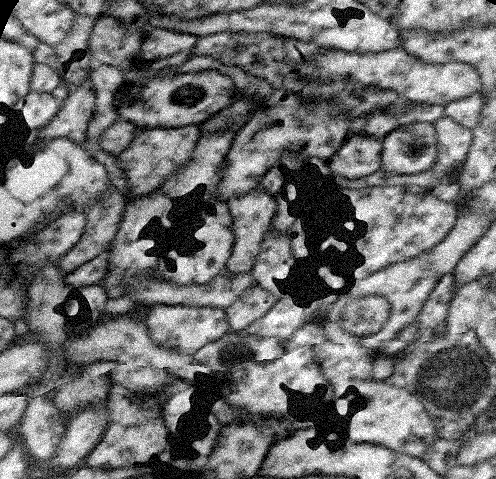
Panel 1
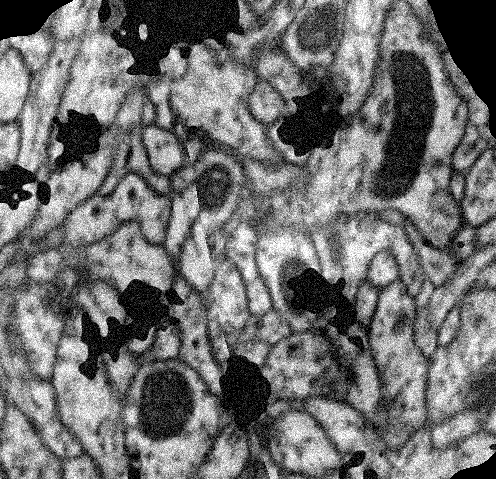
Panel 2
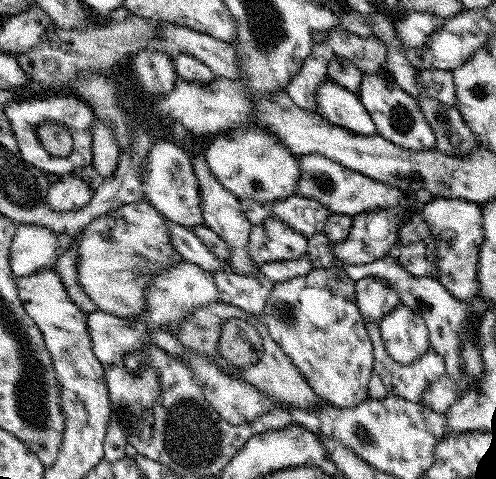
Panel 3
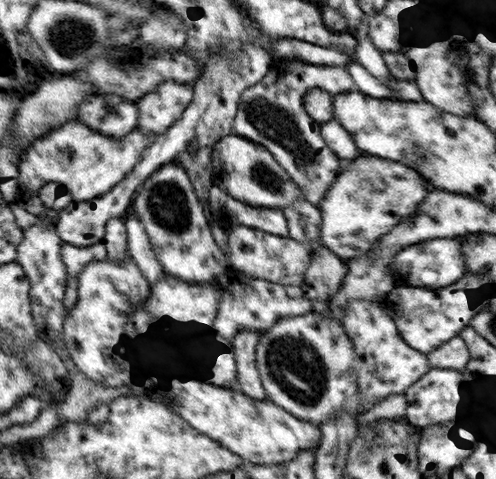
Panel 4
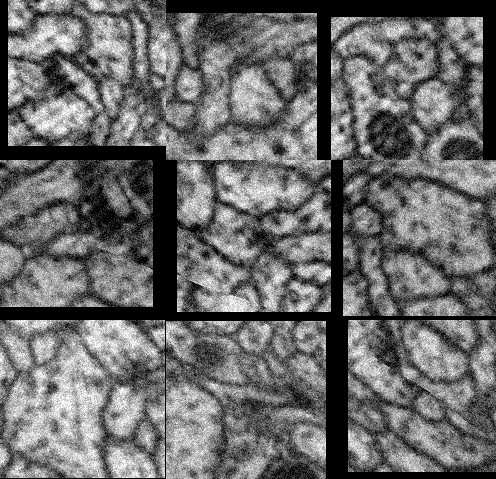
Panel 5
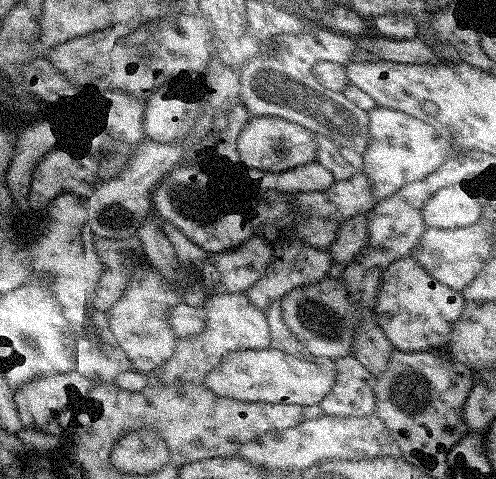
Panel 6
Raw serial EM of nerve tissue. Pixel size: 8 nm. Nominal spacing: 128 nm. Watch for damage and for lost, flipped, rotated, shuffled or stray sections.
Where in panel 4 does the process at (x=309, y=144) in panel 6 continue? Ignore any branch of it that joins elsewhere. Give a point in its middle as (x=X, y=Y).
(x=244, y=170)

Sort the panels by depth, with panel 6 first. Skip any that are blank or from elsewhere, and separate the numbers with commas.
6, 4, 2, 3, 1, 5

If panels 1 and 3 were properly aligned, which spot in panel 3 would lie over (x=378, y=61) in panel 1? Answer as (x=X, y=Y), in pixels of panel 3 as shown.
(x=481, y=280)

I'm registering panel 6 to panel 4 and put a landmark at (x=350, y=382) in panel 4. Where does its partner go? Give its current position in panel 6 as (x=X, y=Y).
(x=383, y=321)

